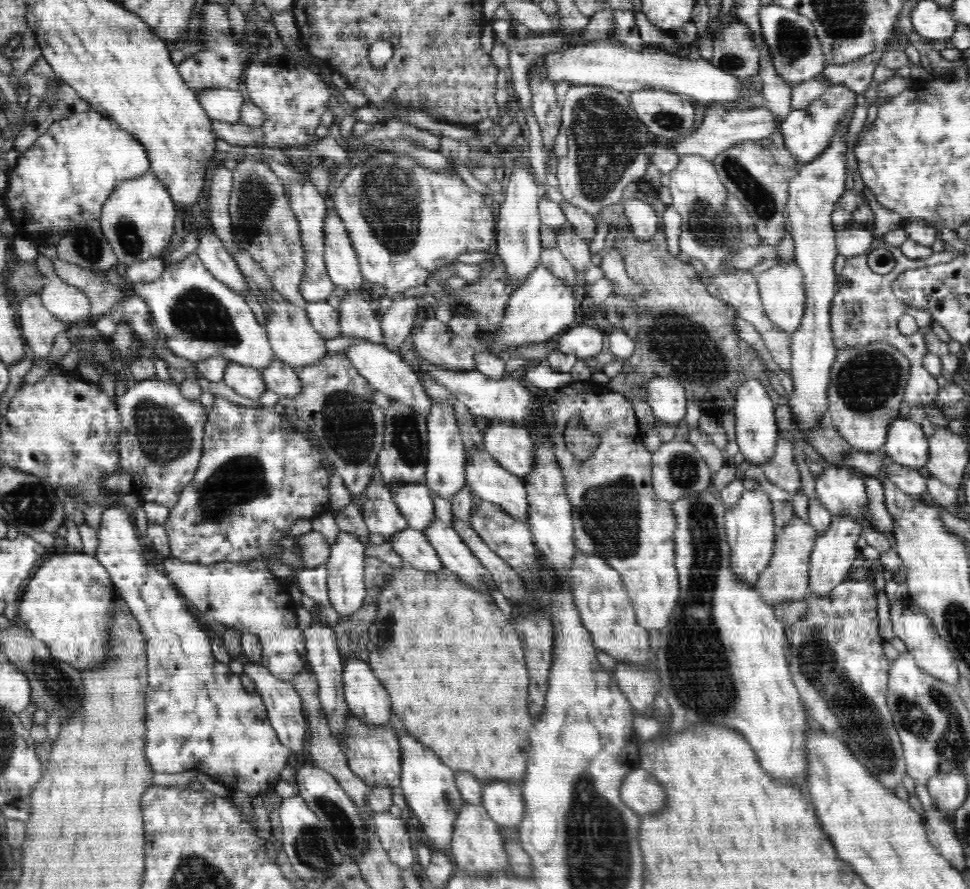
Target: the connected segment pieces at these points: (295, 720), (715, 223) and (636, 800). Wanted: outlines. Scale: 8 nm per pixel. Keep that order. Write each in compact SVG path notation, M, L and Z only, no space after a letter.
M247 663L243 666L243 674L251 678L255 684L255 692L261 696L268 721L275 730L279 741L295 754L301 754L302 748L306 746L306 736L308 736L308 725L304 715L304 709L300 695L296 692L291 682L278 680L267 668L258 663Z
M695 154L679 157L678 166L670 173L668 188L671 192L669 205L674 207L678 214L682 215L682 233L679 241L680 252L688 254L690 258L701 260L705 268L707 268L707 272L718 270L724 255L740 248L741 230L736 217L725 204L728 190L718 178L713 162Z
M639 766L623 778L619 793L622 802L641 816L660 812L667 800L664 789L653 774Z

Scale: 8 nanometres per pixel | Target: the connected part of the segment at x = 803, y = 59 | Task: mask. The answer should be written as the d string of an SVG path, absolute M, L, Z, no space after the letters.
M770 3L760 10L760 27L767 51L772 57L772 66L790 87L810 81L820 75L826 66L816 30L810 20L796 11Z

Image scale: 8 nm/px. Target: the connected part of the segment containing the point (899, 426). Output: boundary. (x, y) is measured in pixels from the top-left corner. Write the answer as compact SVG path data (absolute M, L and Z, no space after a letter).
M899 415L888 426L888 438L882 452L893 462L917 471L926 466L930 458L928 438L921 424Z

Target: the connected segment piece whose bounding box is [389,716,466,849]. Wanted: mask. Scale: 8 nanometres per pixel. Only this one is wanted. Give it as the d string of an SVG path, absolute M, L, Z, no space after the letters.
M395 716L389 725L396 731L401 750L401 792L407 806L417 816L424 832L438 849L449 848L453 826L465 800L455 783L455 771L446 766L436 753L418 742Z

